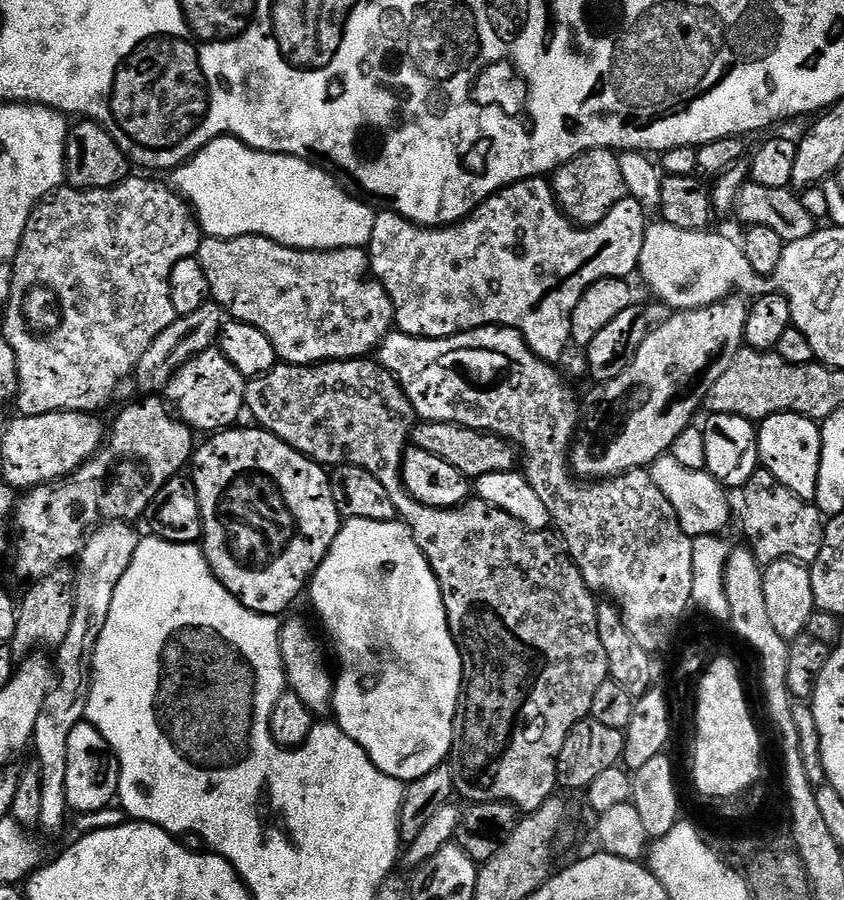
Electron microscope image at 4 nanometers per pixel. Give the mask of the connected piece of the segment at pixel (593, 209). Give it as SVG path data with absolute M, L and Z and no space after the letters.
M595 148L578 154L556 169L550 183L560 211L577 226L591 226L602 222L602 218L610 214L612 207L626 196L620 158L611 148Z

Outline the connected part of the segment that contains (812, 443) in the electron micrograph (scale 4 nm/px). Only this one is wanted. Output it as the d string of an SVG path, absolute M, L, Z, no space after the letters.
M779 412L767 416L758 424L760 442L760 463L782 486L786 486L798 498L815 501L818 486L818 470L820 469L820 451L822 438L821 425L808 416L800 416L796 412Z

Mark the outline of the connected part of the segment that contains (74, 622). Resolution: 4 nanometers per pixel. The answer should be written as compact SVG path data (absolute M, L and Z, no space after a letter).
M122 520L105 522L85 539L75 561L76 593L74 594L74 618L70 618L70 631L66 634L66 642L62 642L54 656L56 669L56 685L50 694L46 694L46 702L42 702L42 710L38 713L38 722L34 726L32 744L36 748L36 758L42 778L42 818L39 831L60 832L70 820L70 809L66 798L66 742L70 742L70 730L78 726L88 715L88 691L92 689L92 659L96 653L96 643L102 634L102 626L106 626L106 618L110 618L110 606L114 602L114 590L126 574L130 562L134 558L134 550L140 545L141 533L135 532L131 523Z

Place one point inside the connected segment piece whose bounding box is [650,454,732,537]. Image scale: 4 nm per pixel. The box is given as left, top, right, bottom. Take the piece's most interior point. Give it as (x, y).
(701, 504)

